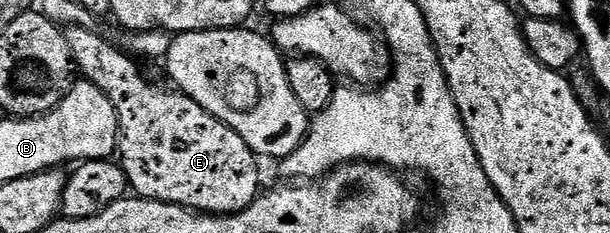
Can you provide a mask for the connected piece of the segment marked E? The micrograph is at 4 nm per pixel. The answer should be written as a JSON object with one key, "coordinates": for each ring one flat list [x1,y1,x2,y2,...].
{"coordinates":[[86,28,64,29,67,46,73,52,76,71,84,79,90,80,115,106,117,130,119,133,119,163,127,174,130,189,144,200,158,200,168,204,178,204,192,208,194,212,208,212,211,216,227,216,230,212,241,212,256,200,262,191,261,176,257,173,258,157,219,118,215,118,199,102,180,90,168,92,157,84,152,84,141,73,136,59,128,51,116,48,109,40,101,37,100,31,92,32]]}

